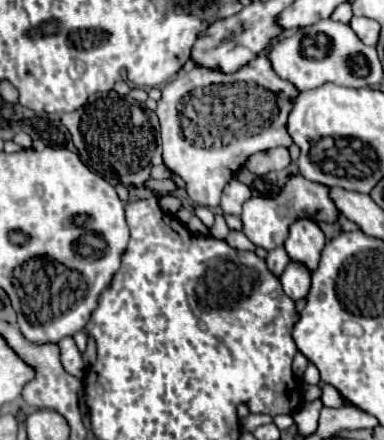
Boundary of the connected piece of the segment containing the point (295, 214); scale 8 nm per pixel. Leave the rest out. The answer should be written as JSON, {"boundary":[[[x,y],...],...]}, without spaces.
{"boundary":[[[301,174],[293,176],[283,190],[279,190],[273,196],[251,196],[245,202],[241,220],[243,220],[243,234],[255,244],[265,250],[273,250],[285,242],[285,236],[289,232],[289,224],[297,218],[313,218],[317,214],[317,220],[333,222],[337,218],[337,212],[333,212],[333,204],[329,204],[329,196],[325,196],[325,184],[317,184],[311,180],[305,180]]]}

